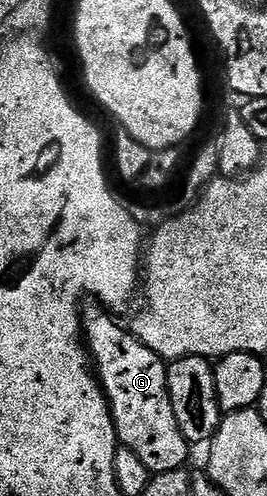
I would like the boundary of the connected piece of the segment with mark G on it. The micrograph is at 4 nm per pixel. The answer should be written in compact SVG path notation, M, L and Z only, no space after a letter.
M86 304L81 311L86 348L96 377L110 402L119 443L136 452L151 475L183 469L192 446L180 432L180 424L176 424L176 412L172 412L166 375L167 359L152 352L152 348L145 346L127 327L125 330L114 319L117 317L101 305Z

